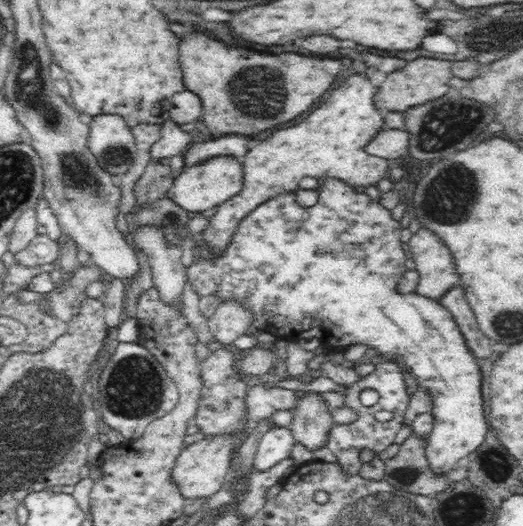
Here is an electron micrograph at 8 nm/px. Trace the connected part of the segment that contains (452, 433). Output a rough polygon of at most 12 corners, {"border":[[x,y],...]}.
{"border":[[338,177],[184,267],[249,329],[364,349],[429,397],[427,455],[488,425],[480,360],[400,292],[399,217]]}

